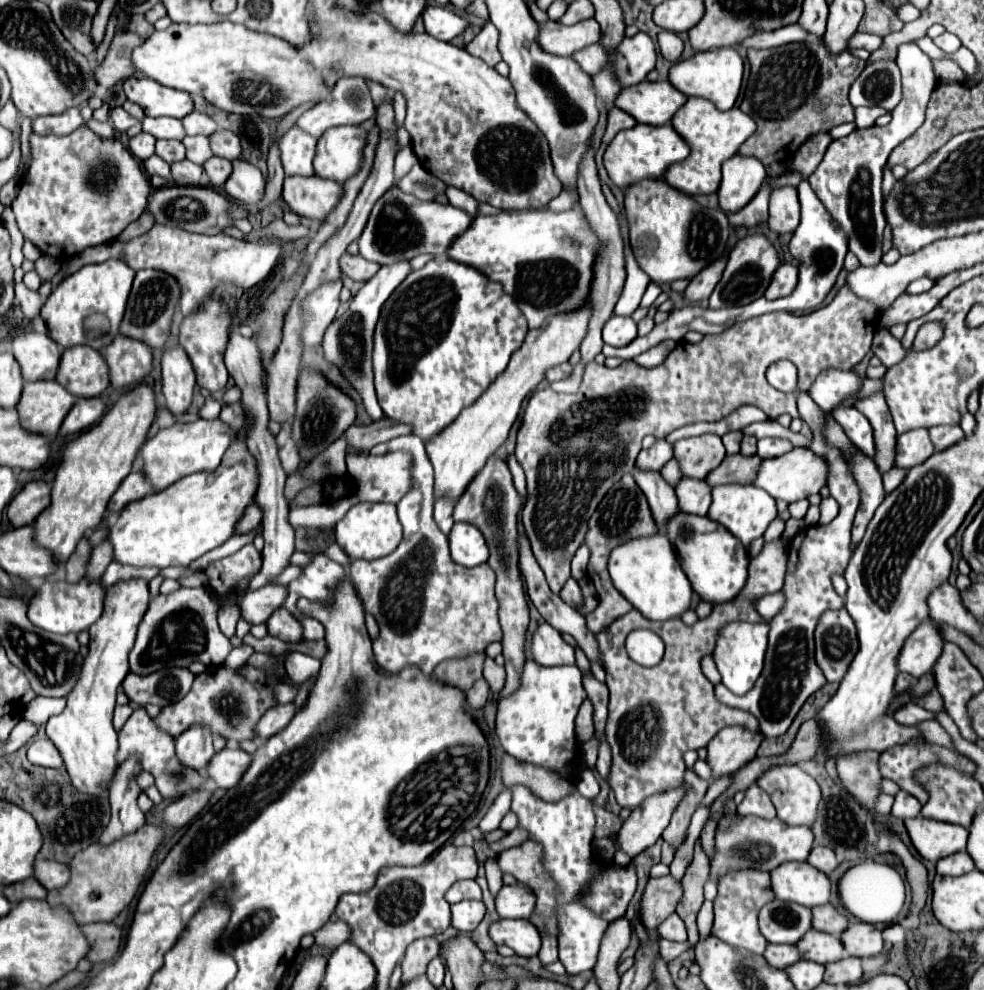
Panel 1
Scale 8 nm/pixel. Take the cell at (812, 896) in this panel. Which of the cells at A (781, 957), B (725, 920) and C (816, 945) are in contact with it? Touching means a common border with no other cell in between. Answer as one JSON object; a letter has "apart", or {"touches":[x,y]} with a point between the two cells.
{"A":"apart","B":{"touches":[771,885]},"C":"apart"}

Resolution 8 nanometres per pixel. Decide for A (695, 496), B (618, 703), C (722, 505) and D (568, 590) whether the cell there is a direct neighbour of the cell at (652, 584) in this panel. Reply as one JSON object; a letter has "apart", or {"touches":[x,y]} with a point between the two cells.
{"A":"apart","B":{"touches":[650,618]},"C":"apart","D":"apart"}

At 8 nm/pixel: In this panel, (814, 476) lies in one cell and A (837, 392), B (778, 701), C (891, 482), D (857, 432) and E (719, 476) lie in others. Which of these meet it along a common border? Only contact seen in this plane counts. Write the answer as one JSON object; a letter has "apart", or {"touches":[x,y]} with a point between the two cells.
{"A":"apart","B":{"touches":[824,459]},"C":"apart","D":"apart","E":{"touches":[757,471]}}

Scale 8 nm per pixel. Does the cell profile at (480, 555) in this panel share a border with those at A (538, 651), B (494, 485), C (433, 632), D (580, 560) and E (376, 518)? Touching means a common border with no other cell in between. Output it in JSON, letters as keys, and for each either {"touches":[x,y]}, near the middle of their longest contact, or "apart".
{"A":"apart","B":{"touches":[479,532]},"C":{"touches":[457,562]},"D":"apart","E":"apart"}

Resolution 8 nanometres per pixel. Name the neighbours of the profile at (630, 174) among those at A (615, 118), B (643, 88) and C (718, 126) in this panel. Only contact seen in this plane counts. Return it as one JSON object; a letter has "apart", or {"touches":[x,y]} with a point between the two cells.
{"A":{"touches":[619,131]},"B":{"touches":[653,124]},"C":{"touches":[684,141]}}

